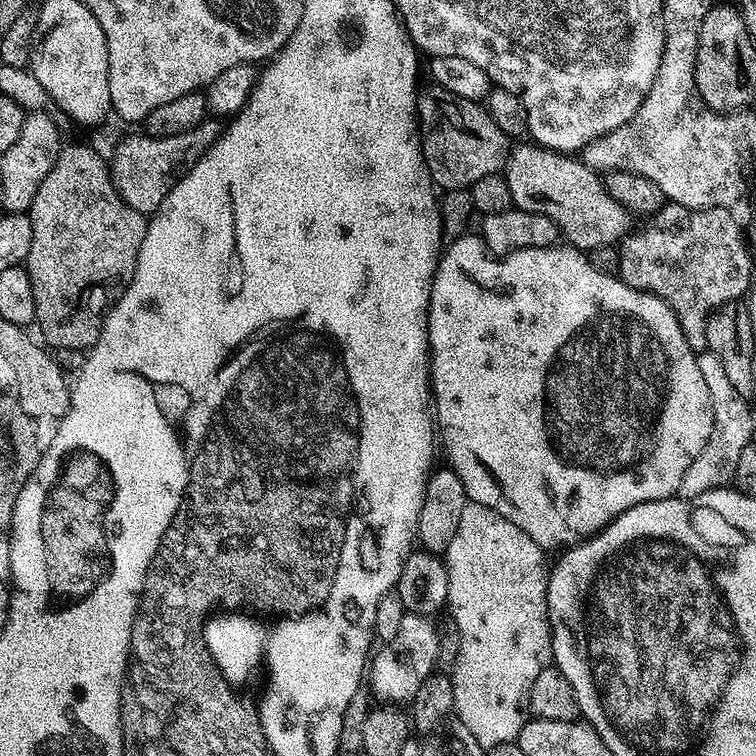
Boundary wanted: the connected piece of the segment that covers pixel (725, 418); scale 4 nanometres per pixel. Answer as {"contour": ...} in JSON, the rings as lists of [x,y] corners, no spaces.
{"contour":[[[705,350],[696,357],[698,370],[702,370],[702,379],[706,381],[706,391],[710,394],[710,406],[712,407],[712,433],[702,446],[702,454],[690,462],[686,474],[682,474],[682,482],[678,493],[679,499],[695,502],[698,497],[707,492],[713,492],[715,488],[723,488],[731,485],[736,478],[738,470],[738,458],[742,450],[753,443],[752,436],[752,412],[748,409],[749,401],[730,382],[722,361],[710,350]]]}

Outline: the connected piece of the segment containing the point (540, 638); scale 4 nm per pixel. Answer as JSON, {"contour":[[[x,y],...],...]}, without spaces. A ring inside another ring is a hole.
{"contour":[[[471,502],[466,506],[466,510],[462,510],[462,519],[458,521],[458,531],[455,532],[446,553],[448,566],[448,602],[446,608],[449,613],[456,608],[450,614],[450,620],[456,623],[454,632],[455,635],[460,637],[458,662],[456,663],[456,669],[450,673],[453,684],[453,702],[455,711],[458,714],[460,712],[460,716],[458,716],[459,723],[464,724],[466,730],[470,730],[471,739],[482,745],[485,750],[497,748],[499,744],[513,743],[519,737],[526,719],[526,705],[530,694],[530,686],[534,686],[534,678],[538,678],[538,674],[542,674],[542,670],[549,667],[552,660],[552,636],[545,635],[545,625],[548,622],[548,577],[550,572],[549,569],[544,569],[544,556],[546,556],[545,549],[539,548],[534,542],[534,538],[530,538],[530,534],[518,530],[518,526],[514,526],[514,522],[502,518],[502,514],[490,510],[490,506],[482,506]]]}

